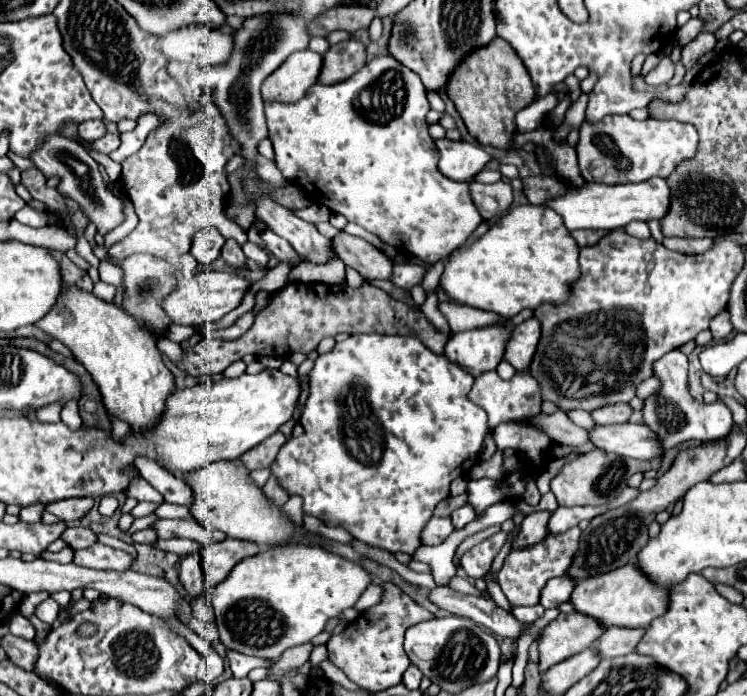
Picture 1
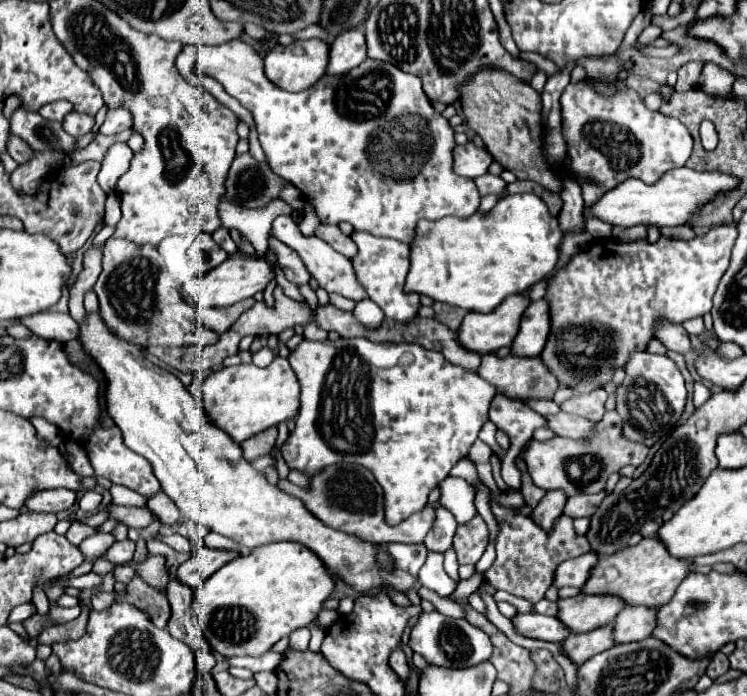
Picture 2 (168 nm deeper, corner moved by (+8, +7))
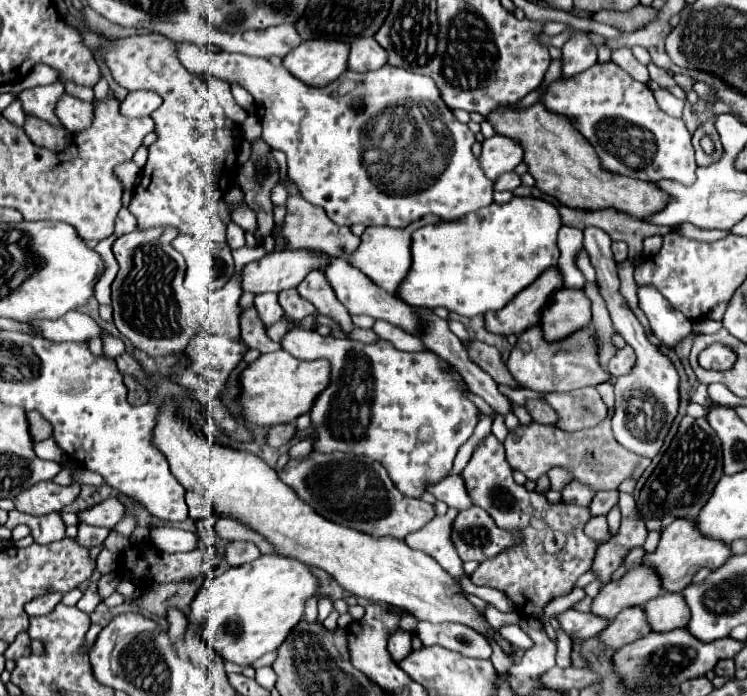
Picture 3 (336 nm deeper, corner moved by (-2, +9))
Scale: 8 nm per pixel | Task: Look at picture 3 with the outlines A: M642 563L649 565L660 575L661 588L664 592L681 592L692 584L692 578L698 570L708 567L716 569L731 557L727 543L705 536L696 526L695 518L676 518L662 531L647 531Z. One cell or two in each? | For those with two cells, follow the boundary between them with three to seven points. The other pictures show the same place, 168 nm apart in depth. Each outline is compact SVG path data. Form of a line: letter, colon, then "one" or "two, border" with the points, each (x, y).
A: two, border (661, 531), (655, 549), (643, 555)

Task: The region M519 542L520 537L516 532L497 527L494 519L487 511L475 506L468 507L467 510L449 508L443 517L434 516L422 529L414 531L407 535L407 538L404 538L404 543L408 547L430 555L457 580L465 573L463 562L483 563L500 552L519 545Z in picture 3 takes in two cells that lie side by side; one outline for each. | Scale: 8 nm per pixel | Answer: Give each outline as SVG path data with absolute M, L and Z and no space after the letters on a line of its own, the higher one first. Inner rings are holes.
M473 506L458 510L452 523L451 540L463 562L480 564L519 545L520 537L514 531L497 527L487 511Z
M449 508L443 517L434 516L422 529L407 535L404 543L408 547L430 555L454 579L459 580L465 571L462 565L463 561L456 553L451 540L452 523L456 514L458 514L457 509Z

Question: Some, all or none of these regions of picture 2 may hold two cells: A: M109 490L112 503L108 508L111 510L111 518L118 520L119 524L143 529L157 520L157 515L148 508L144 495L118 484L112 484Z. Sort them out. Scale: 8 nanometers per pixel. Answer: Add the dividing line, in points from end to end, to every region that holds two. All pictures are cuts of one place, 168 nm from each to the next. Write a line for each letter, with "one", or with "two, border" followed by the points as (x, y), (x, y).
A: two, border (112, 503), (126, 506), (146, 506)

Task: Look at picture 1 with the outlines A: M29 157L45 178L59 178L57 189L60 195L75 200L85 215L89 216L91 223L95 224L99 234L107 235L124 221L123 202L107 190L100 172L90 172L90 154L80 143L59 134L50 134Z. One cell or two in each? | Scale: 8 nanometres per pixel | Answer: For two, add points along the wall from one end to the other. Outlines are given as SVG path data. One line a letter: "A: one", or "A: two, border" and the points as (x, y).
A: one

